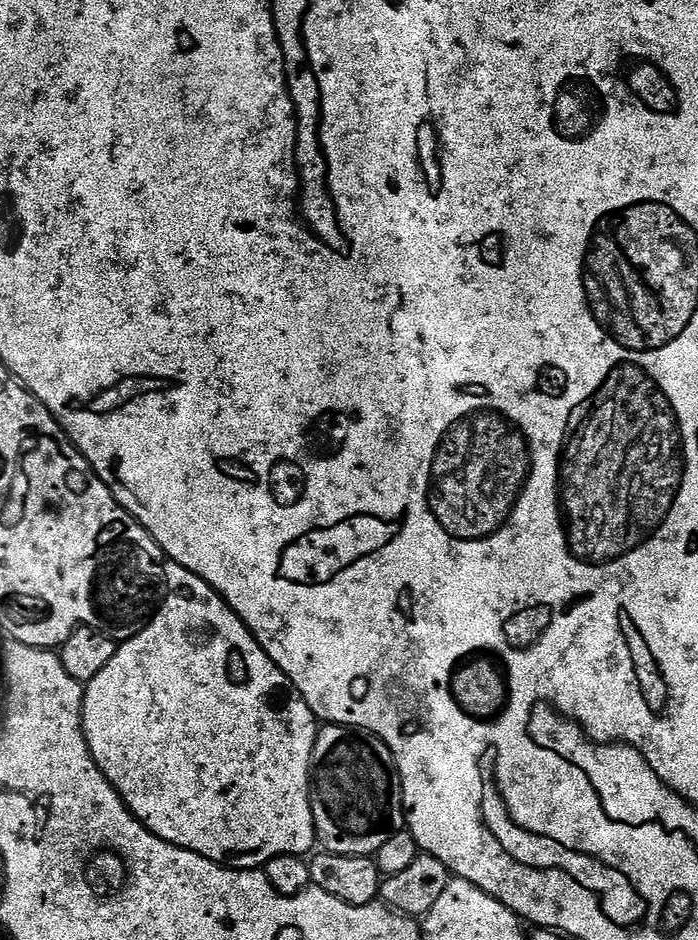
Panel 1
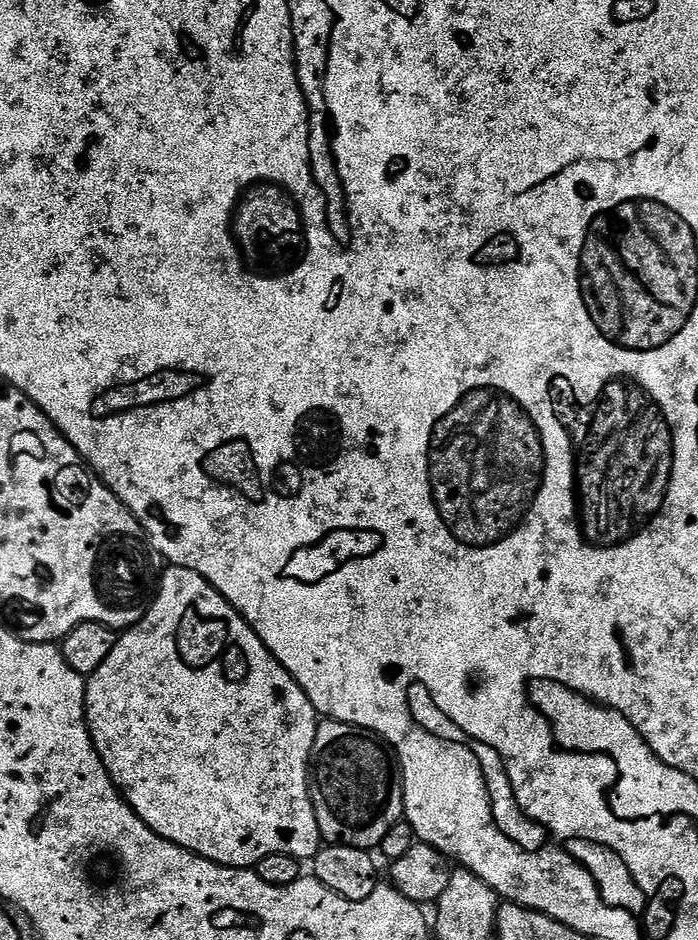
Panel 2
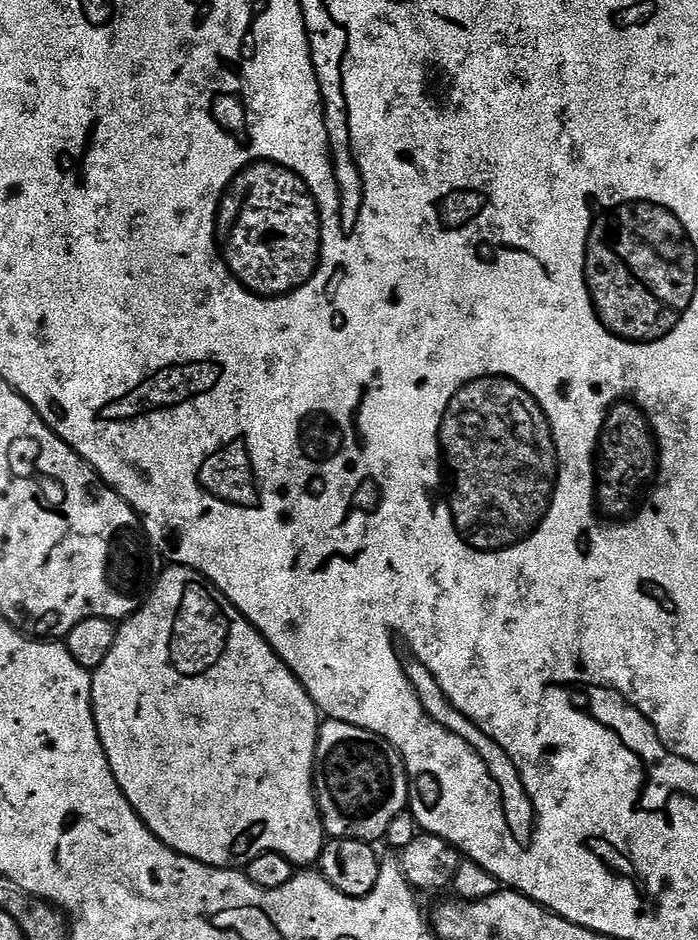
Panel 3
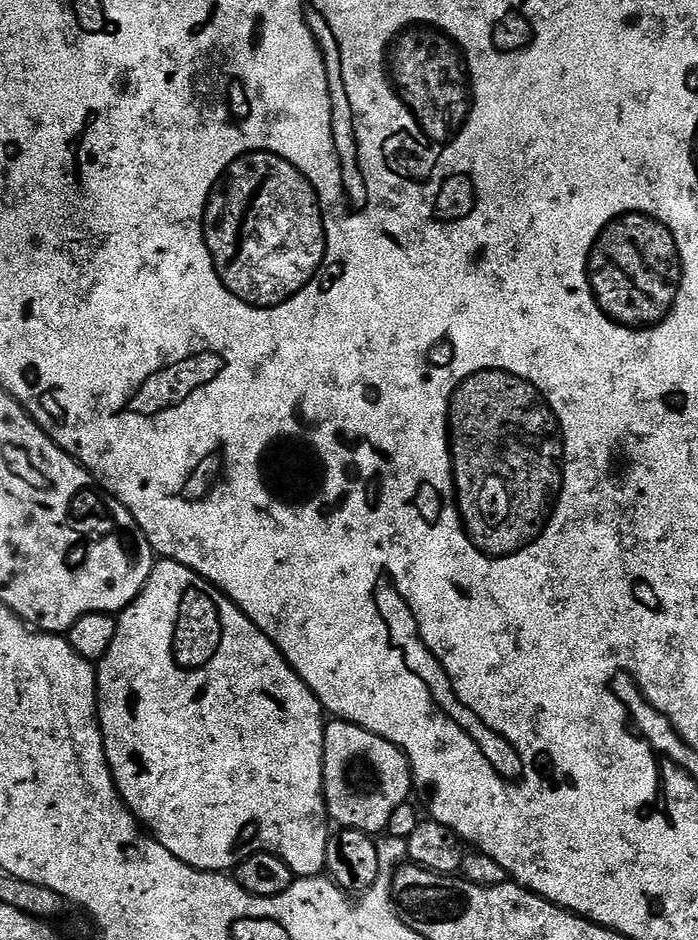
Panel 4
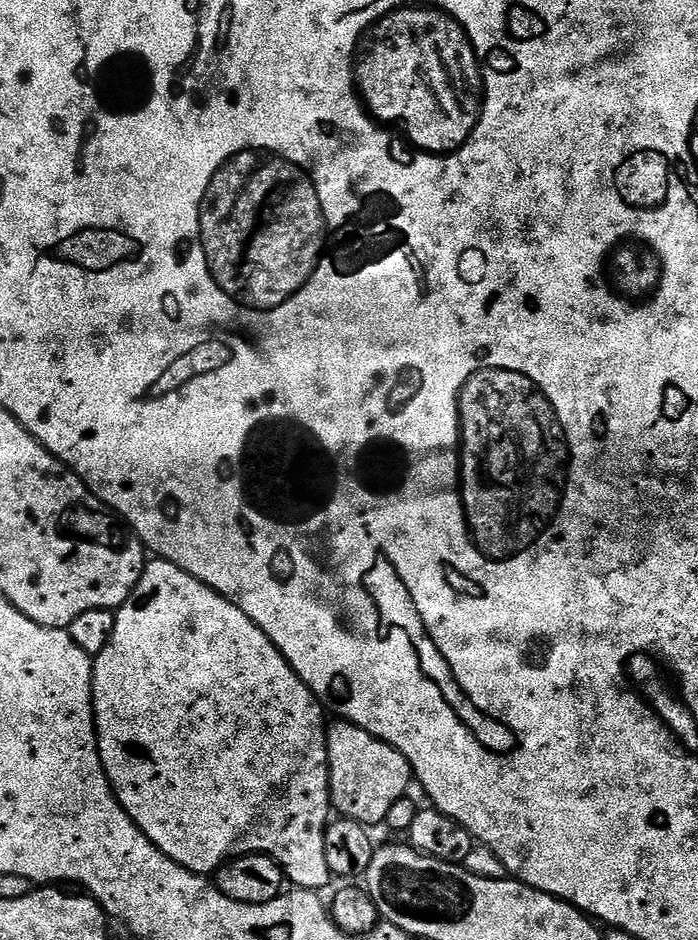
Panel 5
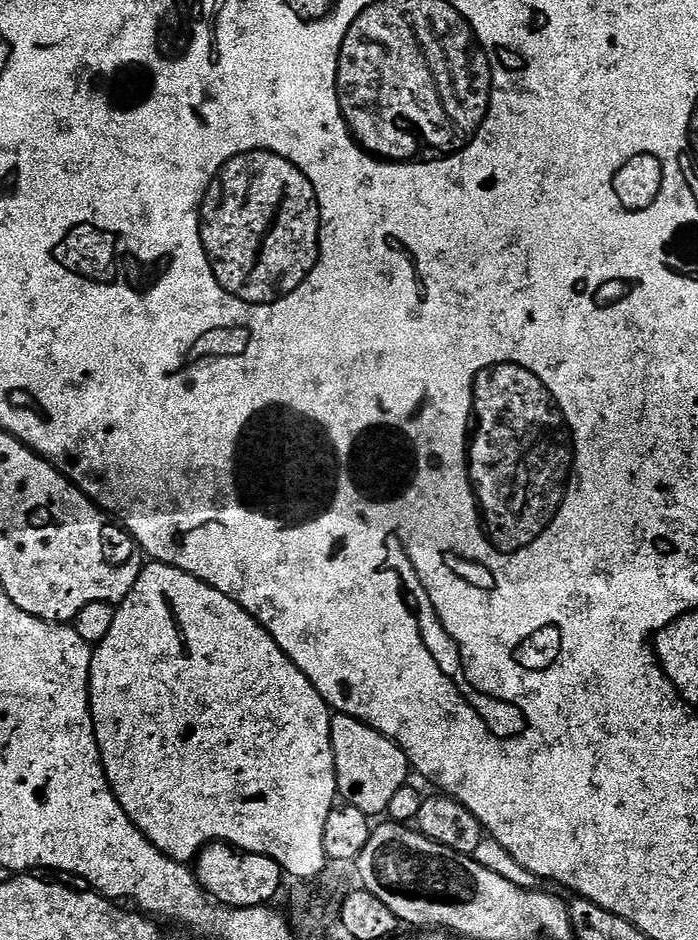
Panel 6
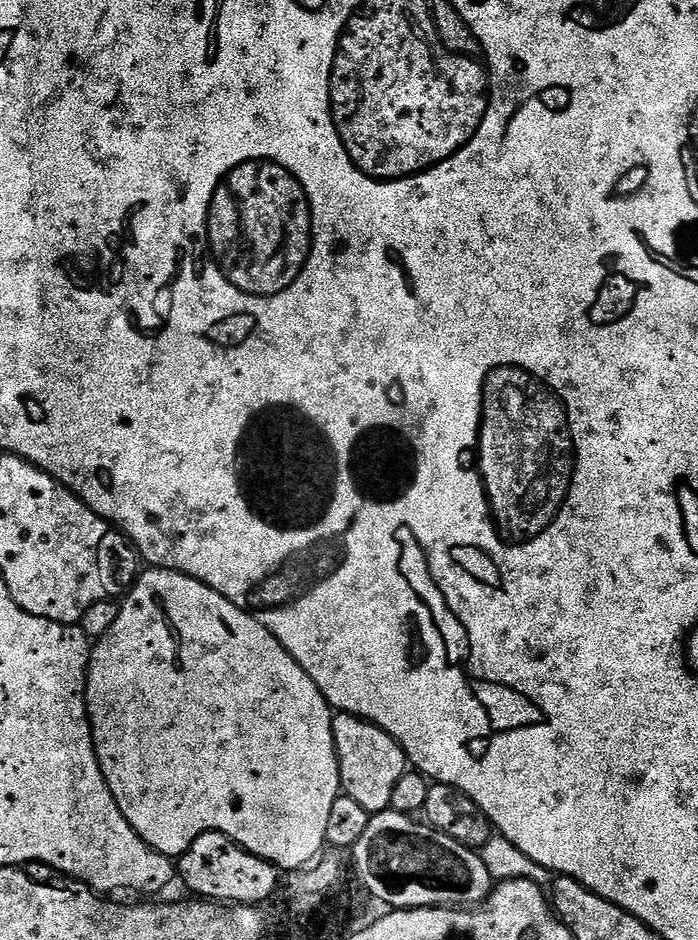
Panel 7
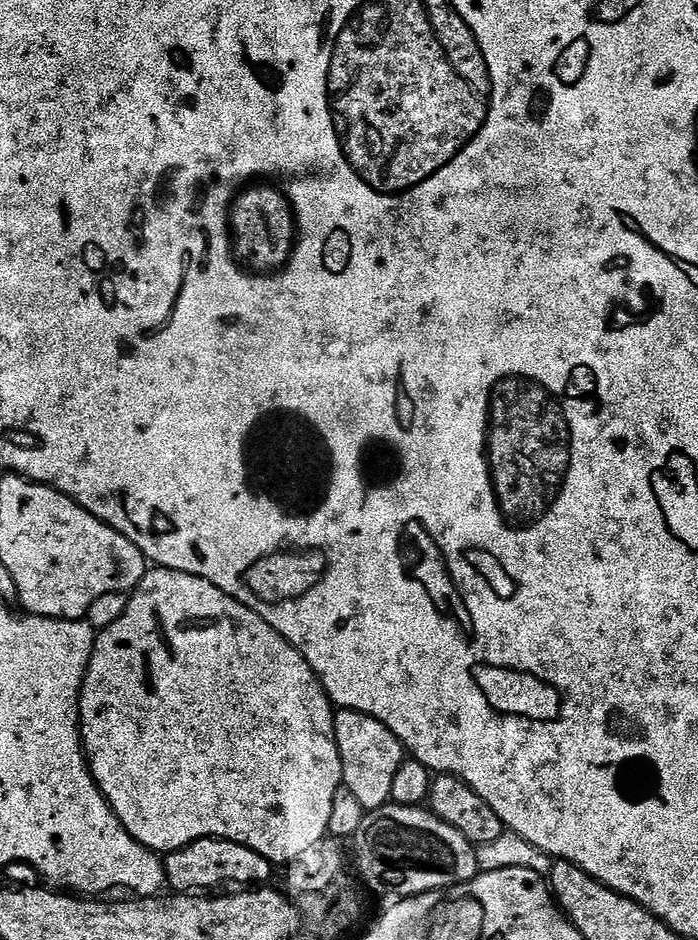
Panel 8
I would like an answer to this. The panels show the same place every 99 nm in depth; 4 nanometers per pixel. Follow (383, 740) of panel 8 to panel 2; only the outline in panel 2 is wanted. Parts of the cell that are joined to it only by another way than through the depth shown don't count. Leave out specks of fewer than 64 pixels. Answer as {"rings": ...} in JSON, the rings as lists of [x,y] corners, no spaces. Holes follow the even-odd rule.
{"rings":[[[324,718],[317,723],[310,761],[310,791],[325,845],[341,844],[365,850],[379,849],[382,838],[386,838],[386,833],[390,831],[390,826],[401,823],[404,815],[404,777],[400,774],[396,753],[379,736],[337,720]]]}

